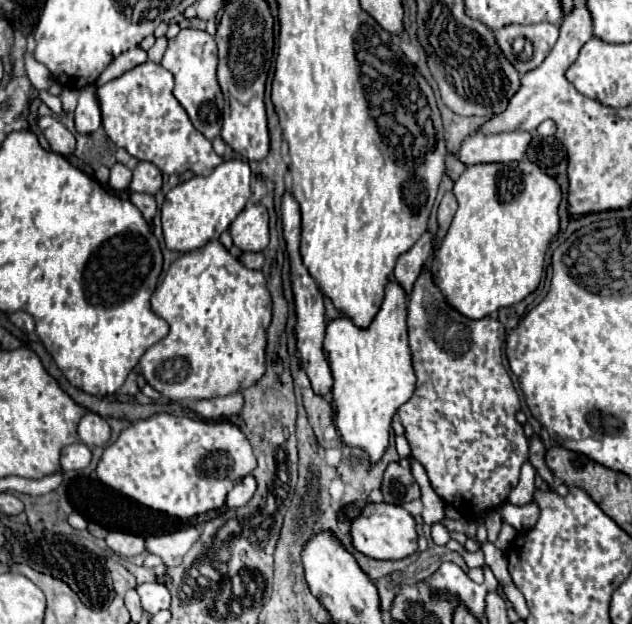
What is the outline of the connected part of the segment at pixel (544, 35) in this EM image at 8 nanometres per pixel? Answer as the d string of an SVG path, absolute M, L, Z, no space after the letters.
M541 22L535 26L511 24L495 30L495 40L511 66L525 74L537 68L559 38L559 26Z

